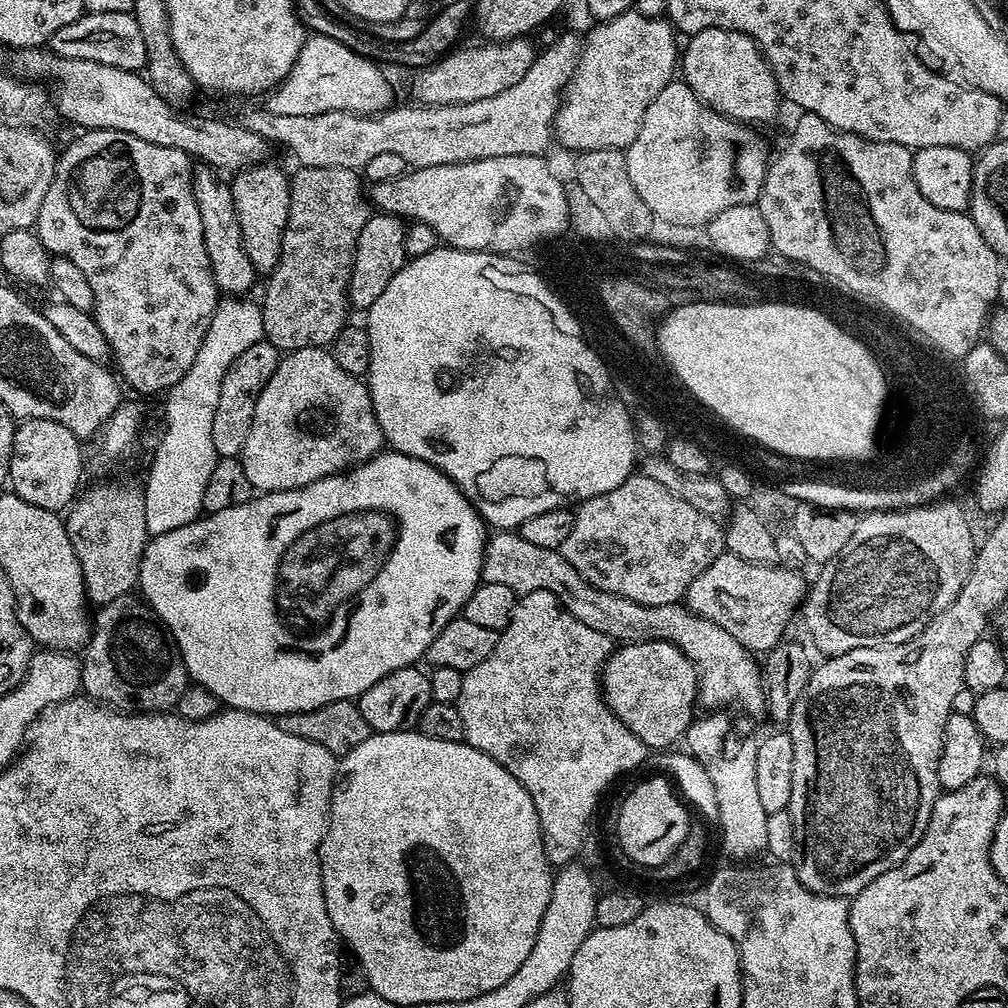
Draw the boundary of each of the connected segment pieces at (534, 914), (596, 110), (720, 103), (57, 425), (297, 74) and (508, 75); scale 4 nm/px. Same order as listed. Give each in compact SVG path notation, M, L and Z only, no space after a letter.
M415 730L373 732L362 746L354 746L354 750L339 761L332 801L328 804L328 828L320 843L320 869L326 910L337 937L365 970L368 988L397 1006L439 1006L442 1002L469 1000L505 984L510 974L530 958L530 950L534 950L542 914L546 914L546 906L550 906L554 879L553 865L548 863L544 853L538 810L534 810L534 802L530 794L526 794L522 782L474 746L463 742L438 742L438 738L426 738Z
M633 10L618 14L618 18L597 23L592 27L596 28L589 30L588 37L583 37L580 59L576 61L576 69L563 90L560 106L552 120L555 143L569 148L572 154L607 148L627 150L638 134L640 123L646 114L646 106L654 102L654 98L667 84L673 83L675 76L672 75L675 72L677 75L678 72L678 36L667 19L643 16Z
M711 28L691 33L689 40L682 48L682 80L704 104L749 126L768 124L779 114L782 97L776 75L751 36L738 30Z
M34 418L33 420L20 420L16 424L16 433L14 434L14 442L12 443L12 453L10 454L10 462L8 463L8 484L11 491L18 494L18 498L26 498L26 502L31 502L33 506L42 506L42 510L50 510L51 512L63 513L75 501L78 493L81 491L80 479L84 476L84 452L80 449L82 444L81 437L75 436L70 430L66 430L66 426L62 426L62 422L54 422L50 418Z
M309 35L282 83L266 96L266 107L274 114L322 114L354 112L375 114L393 107L392 88L384 77L385 69L368 56L354 54L334 38Z
M527 37L495 42L482 46L459 47L443 56L435 64L417 71L413 76L410 92L417 103L427 107L438 105L465 104L493 97L502 90L509 89L526 76L526 71L536 57L536 49Z

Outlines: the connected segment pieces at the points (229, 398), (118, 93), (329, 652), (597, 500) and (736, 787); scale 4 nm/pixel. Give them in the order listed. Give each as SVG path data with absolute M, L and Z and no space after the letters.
M263 339L247 350L242 350L242 354L238 354L238 358L234 358L226 370L226 378L222 378L222 390L218 394L218 410L214 410L214 422L210 426L217 457L239 457L240 451L246 446L246 434L250 434L250 422L254 422L258 394L262 394L266 382L270 382L281 359L279 350L269 340Z
M17 48L11 55L13 73L24 78L53 76L57 80L56 108L70 123L77 124L77 129L122 130L126 134L134 134L134 138L142 138L142 142L170 146L195 159L197 156L201 165L224 174L235 174L241 168L251 168L253 164L269 159L269 142L246 130L243 123L184 116L188 114L173 110L140 72L127 72L114 66L102 66L98 62L62 60L40 48Z
M381 450L375 456L371 456L362 464L357 464L345 471L343 474L327 476L318 482L310 482L301 488L294 490L278 490L277 492L261 492L253 495L252 499L242 502L238 506L230 506L230 510L218 510L217 512L205 515L203 518L190 522L186 526L178 526L178 530L166 530L166 534L158 534L151 537L144 553L142 554L142 563L140 564L140 582L139 591L143 599L156 612L156 617L168 627L168 632L176 640L180 648L180 653L184 659L184 665L188 671L188 679L193 685L210 690L220 699L221 705L228 708L237 708L243 712L257 712L260 716L269 718L279 718L286 714L295 712L305 712L306 710L318 710L318 706L326 706L330 702L339 700L355 701L363 692L370 690L374 682L386 678L386 674L394 674L394 670L399 668L411 668L417 663L416 659L423 657L427 653L430 642L434 642L436 635L444 629L451 620L457 619L461 615L464 603L474 594L477 584L481 583L482 577L480 567L484 561L484 545L486 543L486 525L476 514L473 501L461 492L455 482L442 470L430 466L430 462L422 462L413 456L407 456L401 452L391 450Z
M633 474L622 486L591 496L575 509L574 526L558 551L595 588L642 606L666 606L681 603L690 582L726 549L717 517L694 510L654 478Z
M716 710L706 717L695 719L684 735L687 751L707 770L714 783L718 801L718 826L722 828L722 842L728 855L746 862L766 851L768 812L764 811L755 788L755 759L757 739L736 726L727 711Z

